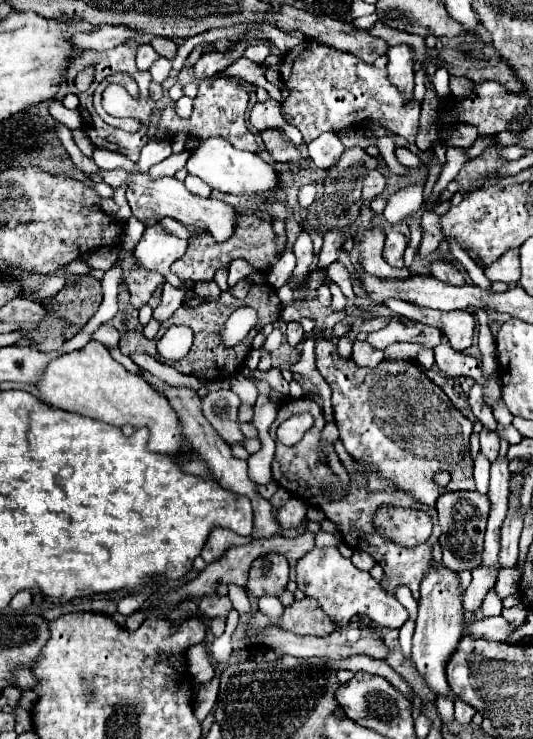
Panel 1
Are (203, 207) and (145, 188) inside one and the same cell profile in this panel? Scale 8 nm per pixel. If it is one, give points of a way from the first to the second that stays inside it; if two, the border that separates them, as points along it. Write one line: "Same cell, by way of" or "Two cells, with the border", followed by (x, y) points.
Same cell, by way of (174, 202)

